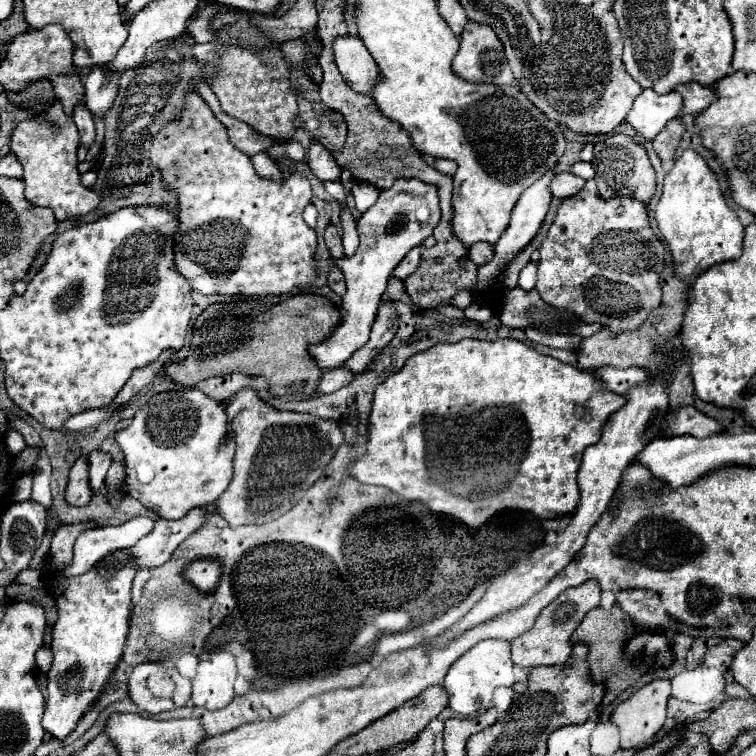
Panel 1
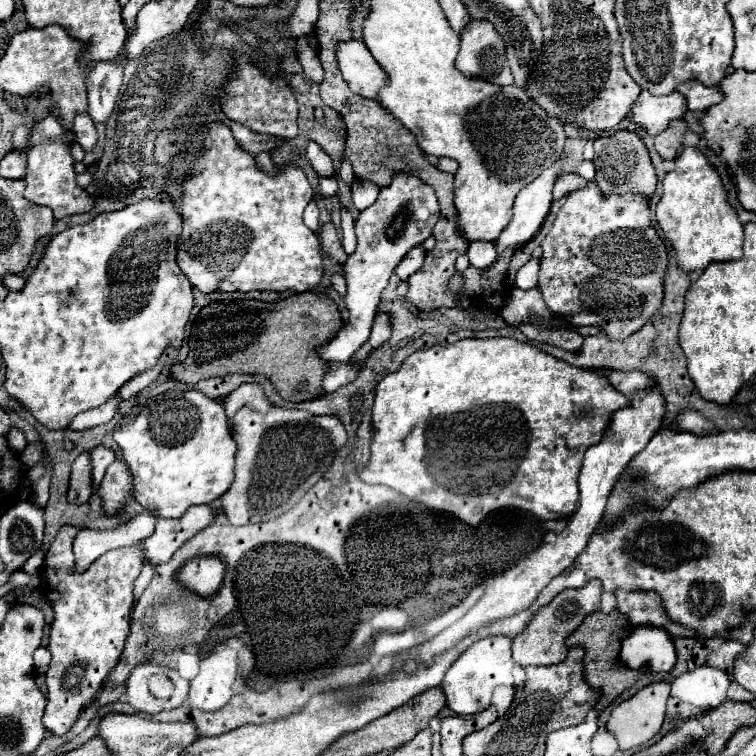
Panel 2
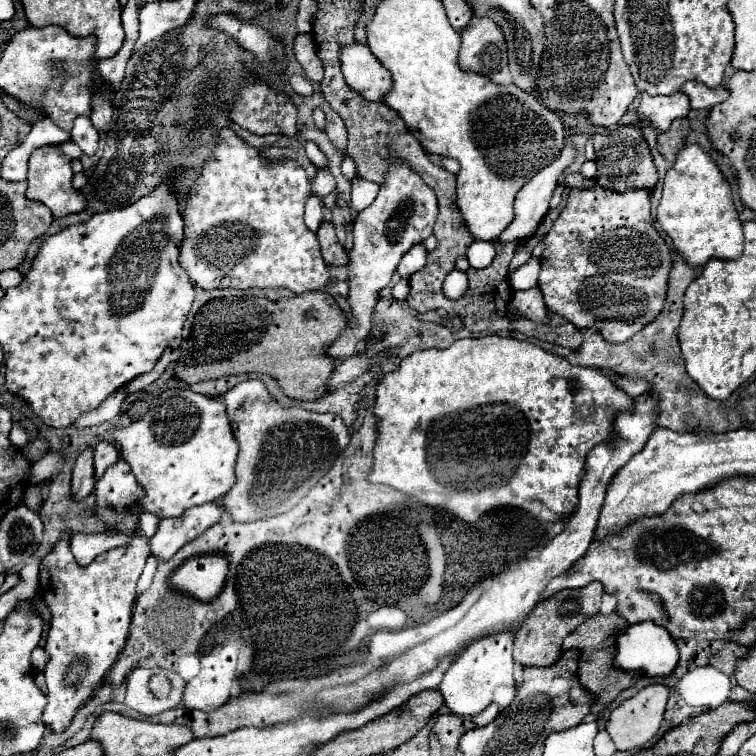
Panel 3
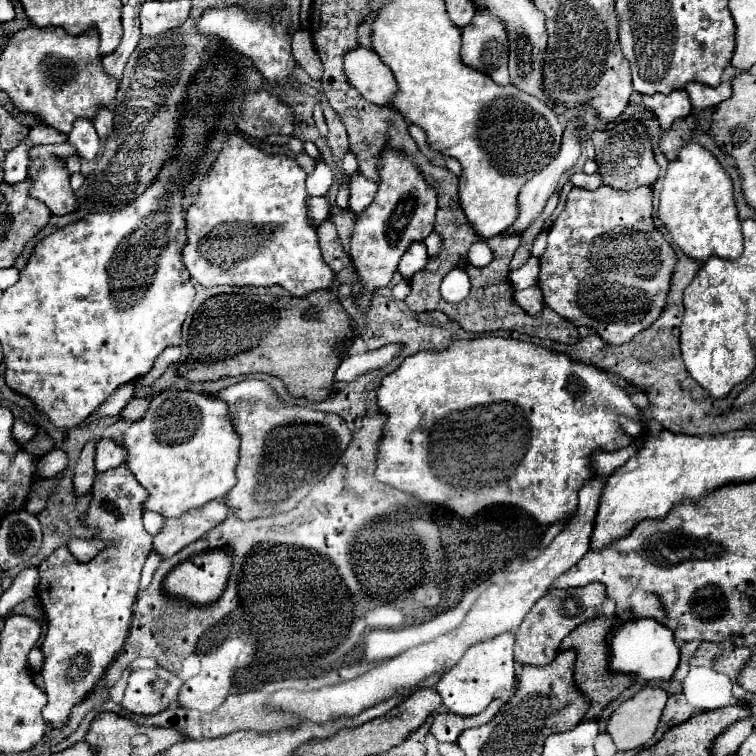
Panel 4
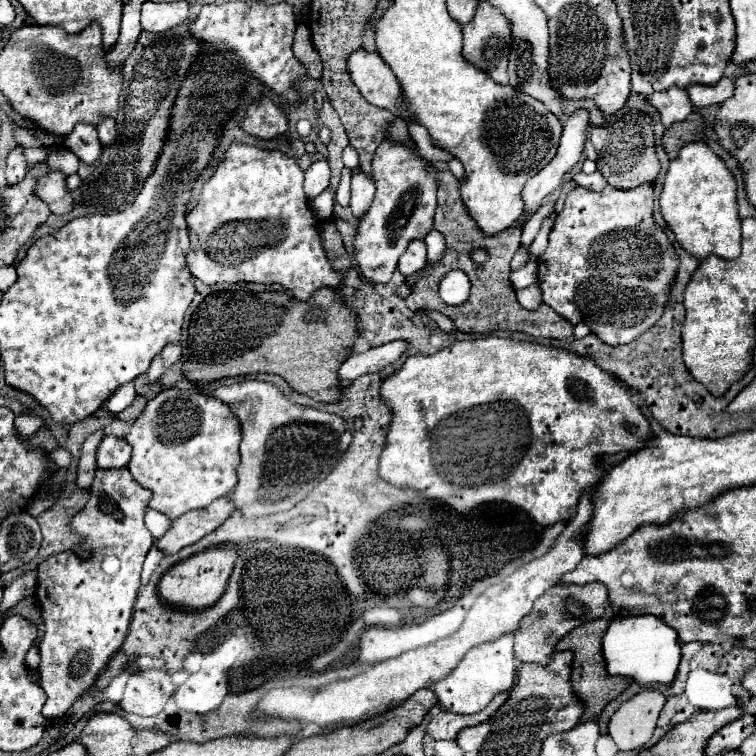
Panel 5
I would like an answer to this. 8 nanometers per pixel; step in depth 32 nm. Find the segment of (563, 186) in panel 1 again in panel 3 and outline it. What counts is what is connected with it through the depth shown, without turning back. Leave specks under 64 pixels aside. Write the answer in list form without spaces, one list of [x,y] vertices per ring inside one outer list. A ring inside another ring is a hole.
[[[576,172],[576,174],[566,174],[564,180],[562,180],[562,182],[556,186],[556,190],[554,190],[552,206],[556,206],[556,204],[560,202],[560,196],[564,194],[566,188],[570,188],[570,190],[572,190],[572,188],[580,188],[580,190],[582,190],[582,188],[590,188],[590,186],[594,186],[594,184],[596,184],[596,180],[588,180],[588,178],[584,178],[582,174],[578,174],[578,172]]]

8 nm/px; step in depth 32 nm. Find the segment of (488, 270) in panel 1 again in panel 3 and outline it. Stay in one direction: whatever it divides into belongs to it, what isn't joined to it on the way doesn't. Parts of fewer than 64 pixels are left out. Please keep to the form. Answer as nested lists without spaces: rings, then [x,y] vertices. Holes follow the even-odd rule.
[[[566,144],[564,150],[562,150],[562,154],[560,154],[550,166],[546,166],[546,168],[544,168],[542,172],[538,172],[530,182],[524,184],[524,188],[518,192],[518,196],[516,196],[516,200],[514,200],[514,220],[512,220],[512,224],[500,234],[500,238],[498,238],[502,244],[508,244],[508,242],[524,242],[524,240],[528,240],[528,238],[538,230],[542,218],[544,218],[546,212],[548,212],[548,202],[550,202],[550,198],[552,198],[552,192],[554,192],[554,188],[556,188],[556,184],[558,184],[558,180],[560,180],[560,176],[562,176],[562,172],[572,164],[574,156],[576,156],[576,150],[574,150],[570,144]]]

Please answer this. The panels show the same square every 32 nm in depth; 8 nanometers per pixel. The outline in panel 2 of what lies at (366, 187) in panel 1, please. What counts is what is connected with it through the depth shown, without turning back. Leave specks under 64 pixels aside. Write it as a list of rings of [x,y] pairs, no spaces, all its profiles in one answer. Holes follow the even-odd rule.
[[[354,180],[354,184],[352,184],[352,202],[354,202],[356,210],[362,212],[376,198],[378,198],[378,186],[376,184],[370,184],[366,180]]]

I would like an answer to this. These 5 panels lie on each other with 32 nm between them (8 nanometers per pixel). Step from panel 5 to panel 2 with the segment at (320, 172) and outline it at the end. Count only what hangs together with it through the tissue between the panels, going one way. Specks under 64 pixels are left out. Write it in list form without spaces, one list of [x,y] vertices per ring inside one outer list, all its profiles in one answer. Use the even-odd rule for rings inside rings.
[[[320,178],[320,190],[326,194],[326,196],[338,196],[338,180],[336,178]]]

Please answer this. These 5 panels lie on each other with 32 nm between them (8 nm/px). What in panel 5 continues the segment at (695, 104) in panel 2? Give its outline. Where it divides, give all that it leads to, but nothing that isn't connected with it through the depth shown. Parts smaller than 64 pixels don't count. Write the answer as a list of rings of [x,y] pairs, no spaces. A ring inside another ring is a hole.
[[[722,78],[716,86],[702,86],[702,84],[690,84],[686,88],[686,92],[690,94],[690,100],[694,106],[698,108],[706,108],[712,104],[722,104],[724,100],[728,100],[734,94],[734,80],[730,78]]]

